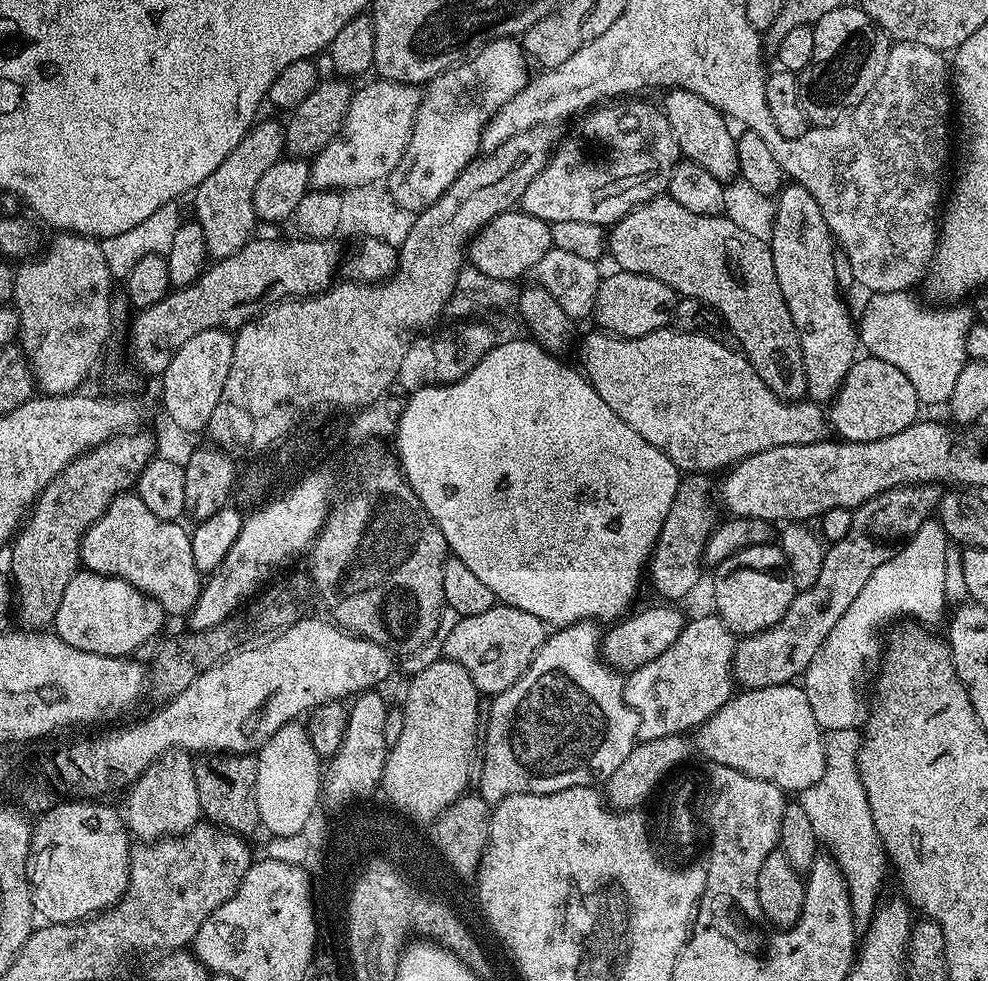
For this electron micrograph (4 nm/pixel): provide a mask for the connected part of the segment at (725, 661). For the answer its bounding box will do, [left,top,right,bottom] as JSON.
[624,614,734,741]

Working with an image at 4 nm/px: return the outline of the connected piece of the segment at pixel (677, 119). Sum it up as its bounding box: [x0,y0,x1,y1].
[662,88,737,182]

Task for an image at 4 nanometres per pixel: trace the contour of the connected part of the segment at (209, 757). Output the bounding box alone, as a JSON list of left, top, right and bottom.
[193,754,261,838]

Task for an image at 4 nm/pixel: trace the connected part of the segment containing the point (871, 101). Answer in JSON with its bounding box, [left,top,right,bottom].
[801,42,950,293]

